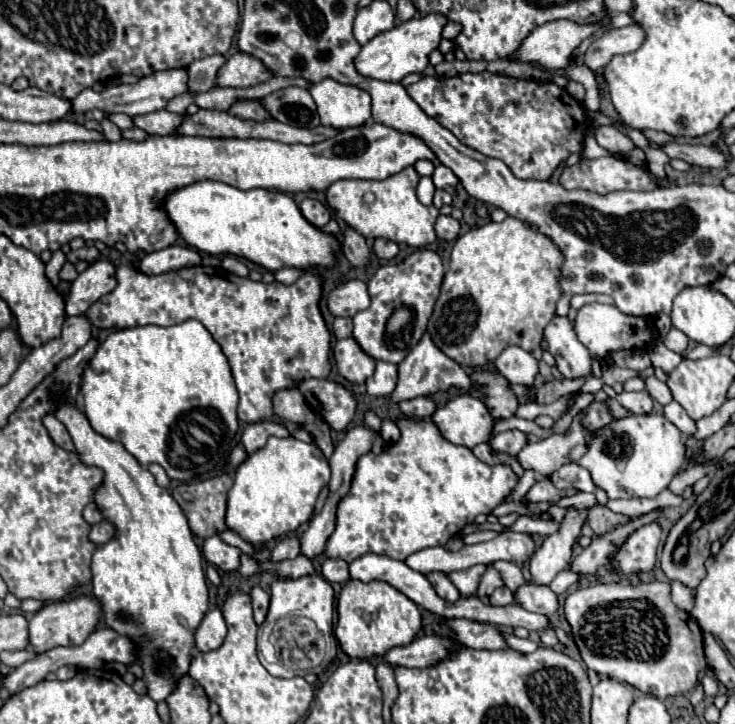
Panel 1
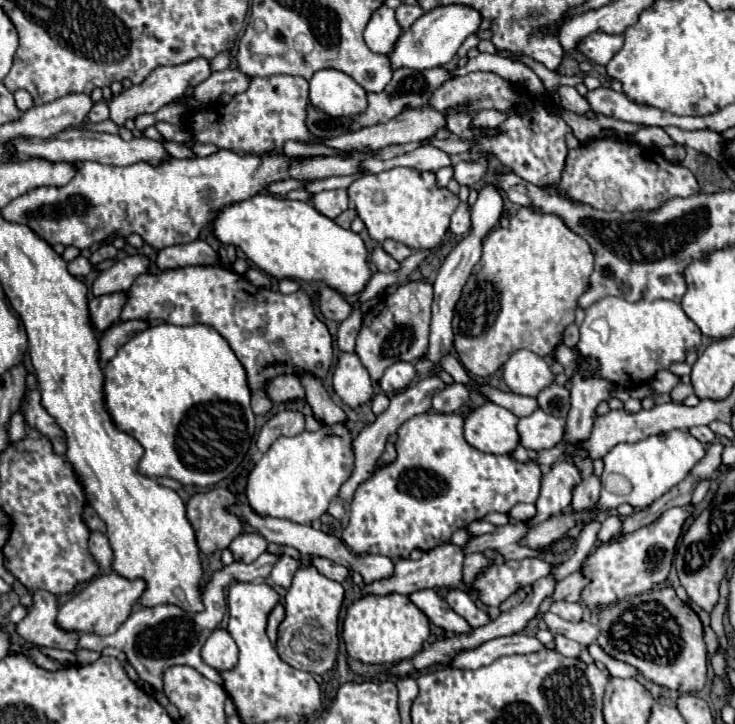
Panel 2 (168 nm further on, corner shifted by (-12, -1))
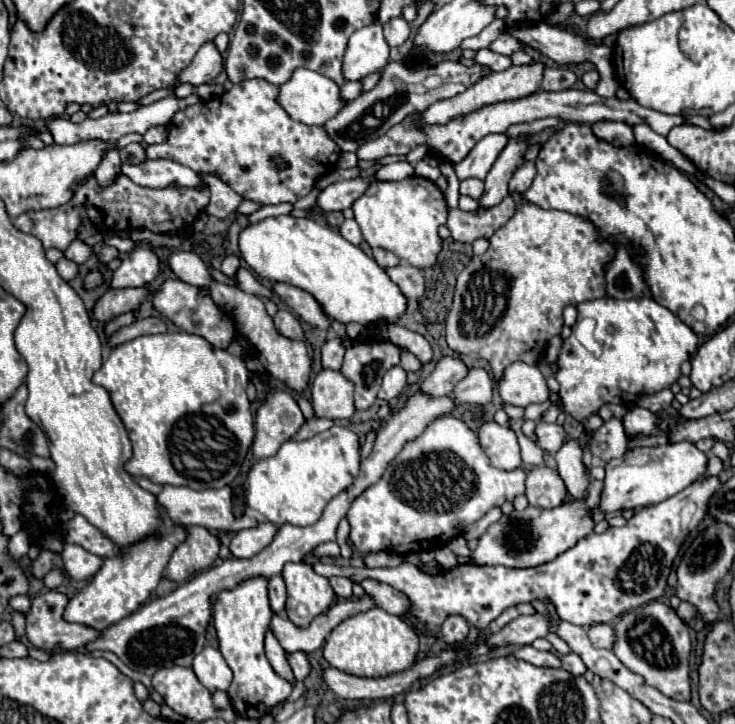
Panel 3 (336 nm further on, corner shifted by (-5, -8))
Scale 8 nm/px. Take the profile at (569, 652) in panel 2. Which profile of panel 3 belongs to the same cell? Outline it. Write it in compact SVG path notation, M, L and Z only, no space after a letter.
M567 654L567 656L563 656L561 660L563 660L563 668L565 668L567 672L571 672L573 676L583 676L585 670L587 670L587 666L583 664L583 660L581 660L577 654Z

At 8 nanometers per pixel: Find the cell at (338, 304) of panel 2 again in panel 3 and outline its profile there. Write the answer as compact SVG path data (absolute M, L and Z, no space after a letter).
M275 282L273 284L273 292L301 318L305 320L307 324L311 326L317 326L317 328L329 328L329 318L325 316L323 308L317 304L317 300L301 290L301 288L295 288L295 286L289 286L289 284L283 284L283 282Z

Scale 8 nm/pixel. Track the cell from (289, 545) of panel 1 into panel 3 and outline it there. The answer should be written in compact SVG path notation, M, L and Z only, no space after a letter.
M277 574L273 578L269 578L269 604L273 614L279 614L285 610L285 600L287 600L287 592L285 592L285 582L283 578Z

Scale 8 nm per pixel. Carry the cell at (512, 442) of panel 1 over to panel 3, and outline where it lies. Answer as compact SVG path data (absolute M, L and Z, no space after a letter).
M537 422L537 444L545 450L545 452L557 452L565 440L567 440L567 434L563 430L563 426L559 424L545 424L545 422Z

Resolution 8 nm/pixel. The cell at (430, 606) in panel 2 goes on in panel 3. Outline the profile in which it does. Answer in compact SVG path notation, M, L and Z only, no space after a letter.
M371 578L359 580L357 584L363 586L365 594L367 594L369 598L373 598L375 606L383 608L385 612L395 614L395 616L403 616L403 614L407 612L409 600L407 600L401 592L393 590L389 584L383 584L383 582L377 582L377 580L371 580Z

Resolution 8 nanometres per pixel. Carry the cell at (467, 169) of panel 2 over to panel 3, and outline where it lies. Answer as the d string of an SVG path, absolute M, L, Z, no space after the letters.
M487 134L485 138L481 138L475 148L467 154L467 158L459 164L455 164L455 172L459 176L459 180L465 178L485 178L487 172L491 170L493 162L497 160L497 156L501 154L501 150L507 146L509 138L507 134Z

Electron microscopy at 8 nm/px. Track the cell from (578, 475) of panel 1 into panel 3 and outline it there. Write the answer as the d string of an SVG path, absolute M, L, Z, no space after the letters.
M547 466L529 470L525 486L527 486L529 504L539 506L539 508L555 508L563 504L567 496L561 476Z

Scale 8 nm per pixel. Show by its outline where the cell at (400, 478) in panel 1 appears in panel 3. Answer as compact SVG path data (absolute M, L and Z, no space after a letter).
M455 416L435 418L425 432L407 442L403 450L389 462L387 470L377 484L367 488L359 498L353 500L347 520L351 524L349 540L361 554L393 550L397 554L409 554L419 550L429 550L443 546L455 536L461 536L463 530L485 516L493 506L501 506L505 500L513 500L517 494L525 494L525 472L517 470L497 470L491 466L487 454L481 450L477 434Z

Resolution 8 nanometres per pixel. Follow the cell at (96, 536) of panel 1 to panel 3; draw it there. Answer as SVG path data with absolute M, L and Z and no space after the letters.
M65 544L65 550L61 554L65 574L73 580L87 580L95 576L95 572L101 568L103 560L95 554L89 554L85 548L77 544Z

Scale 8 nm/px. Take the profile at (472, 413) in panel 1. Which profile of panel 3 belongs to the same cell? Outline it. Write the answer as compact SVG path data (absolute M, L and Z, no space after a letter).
M483 422L479 426L479 442L495 468L515 470L523 466L513 430L503 428L497 422Z

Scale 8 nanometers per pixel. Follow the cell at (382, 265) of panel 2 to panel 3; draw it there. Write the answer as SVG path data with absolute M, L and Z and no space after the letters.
M399 264L395 268L387 268L387 274L405 292L407 298L421 298L425 294L425 278L419 268Z

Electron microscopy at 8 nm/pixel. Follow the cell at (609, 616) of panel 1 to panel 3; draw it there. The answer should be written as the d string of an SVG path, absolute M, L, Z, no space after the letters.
M663 602L643 604L615 622L615 646L613 654L635 674L641 674L647 684L655 686L661 694L689 702L691 700L691 680L689 680L689 652L691 638L685 622L677 612Z

